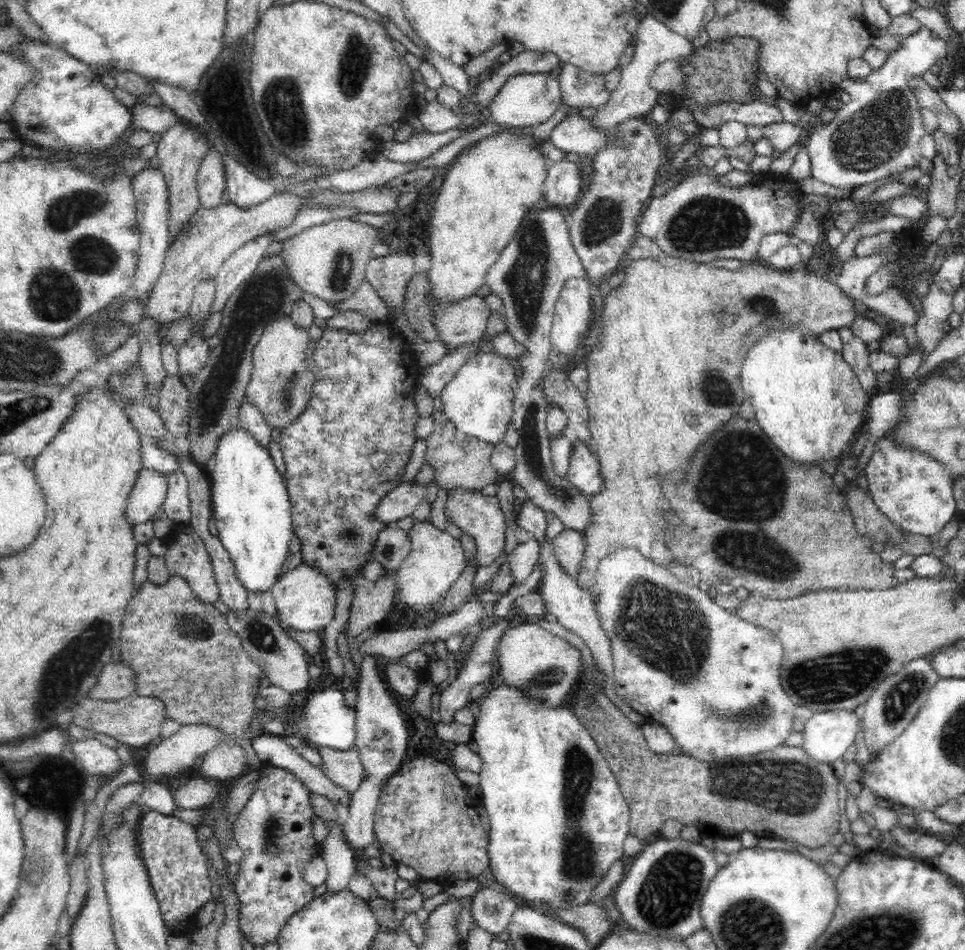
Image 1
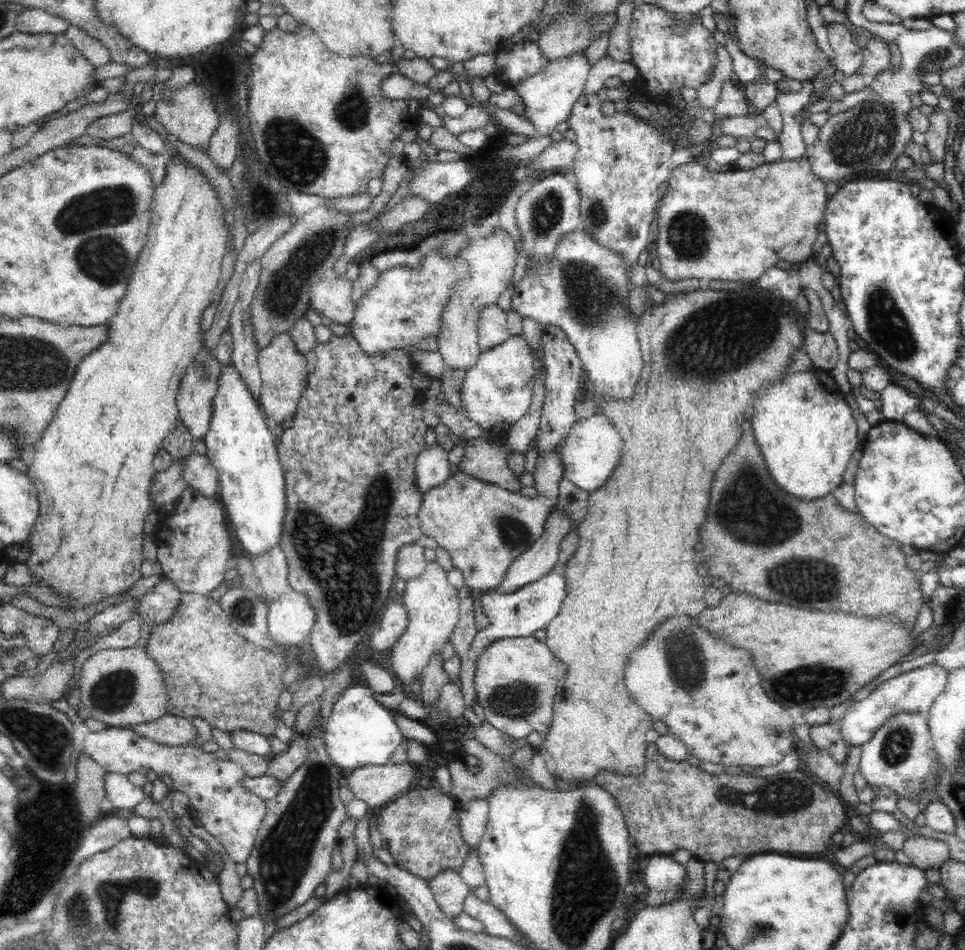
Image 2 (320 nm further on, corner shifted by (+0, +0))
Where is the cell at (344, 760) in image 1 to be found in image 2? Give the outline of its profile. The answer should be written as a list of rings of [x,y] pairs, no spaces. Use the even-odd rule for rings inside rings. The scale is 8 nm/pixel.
[[[410,763],[366,765],[353,771],[344,772],[349,789],[355,798],[365,802],[368,808],[385,806],[396,797],[410,791],[415,768]]]

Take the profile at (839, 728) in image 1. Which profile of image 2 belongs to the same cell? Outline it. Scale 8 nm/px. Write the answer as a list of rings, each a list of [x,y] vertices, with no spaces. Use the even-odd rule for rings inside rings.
[[[932,662],[880,683],[867,698],[848,707],[843,718],[839,720],[842,738],[853,747],[863,745],[890,717],[900,713],[920,713],[928,716],[934,699],[944,690],[946,680],[946,669]]]

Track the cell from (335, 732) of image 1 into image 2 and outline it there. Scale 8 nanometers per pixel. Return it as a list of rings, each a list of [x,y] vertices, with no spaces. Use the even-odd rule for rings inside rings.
[[[366,684],[349,686],[334,703],[331,717],[325,726],[325,745],[332,764],[342,772],[350,772],[366,765],[382,766],[402,744],[400,732],[389,708],[376,700],[376,695]]]

